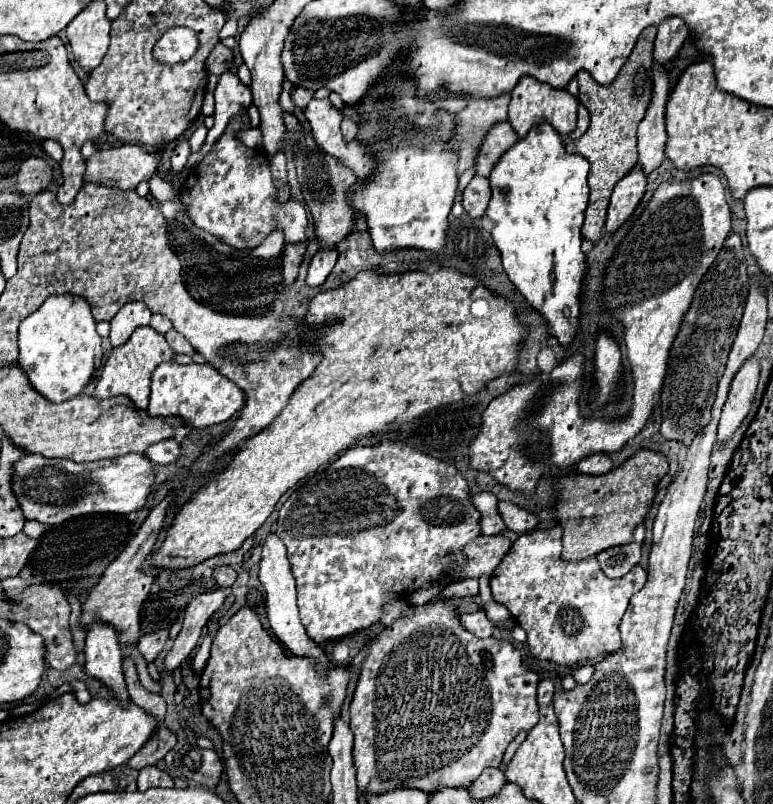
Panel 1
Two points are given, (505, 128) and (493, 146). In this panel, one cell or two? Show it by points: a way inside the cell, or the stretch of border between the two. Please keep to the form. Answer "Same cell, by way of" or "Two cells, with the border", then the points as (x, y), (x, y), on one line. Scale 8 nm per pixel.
Same cell, by way of (496, 138)

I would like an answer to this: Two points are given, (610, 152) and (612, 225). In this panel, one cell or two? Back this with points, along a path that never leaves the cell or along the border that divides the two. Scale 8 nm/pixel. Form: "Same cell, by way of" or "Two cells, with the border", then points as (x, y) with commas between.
Two cells, with the border (605, 232), (607, 210), (616, 183), (628, 175), (635, 166), (639, 166)

